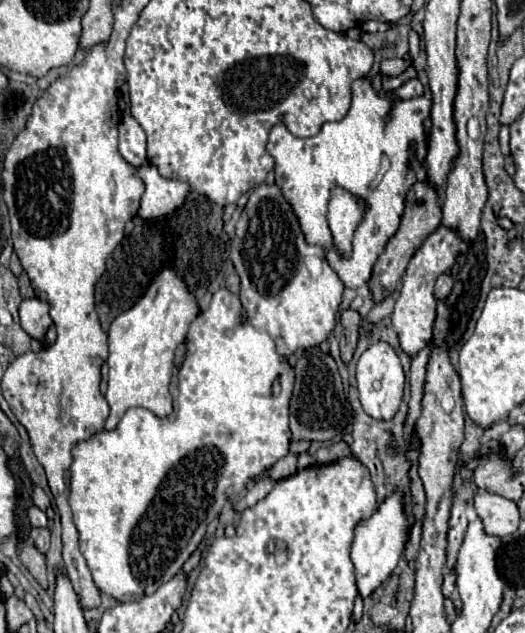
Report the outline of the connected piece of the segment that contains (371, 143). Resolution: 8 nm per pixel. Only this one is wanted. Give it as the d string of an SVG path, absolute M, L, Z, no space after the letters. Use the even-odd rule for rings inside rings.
M358 79L358 81L354 81L352 83L352 105L350 105L350 111L348 111L348 115L342 119L342 121L336 121L336 123L324 123L322 125L322 129L320 129L320 133L318 135L314 135L314 137L308 137L308 139L298 139L298 137L294 137L284 125L276 125L272 131L270 131L270 139L268 139L268 153L276 159L276 185L282 189L282 193L284 193L284 197L292 203L292 209L294 209L294 213L298 215L298 221L300 221L300 227L302 227L302 231L304 231L304 235L306 235L306 241L308 243L314 243L314 245L322 245L324 249L326 249L326 259L328 259L328 263L330 263L330 267L340 275L340 279L342 279L342 283L346 285L346 287L350 287L350 289L360 289L362 285L366 285L368 281L370 281L370 277L372 277L372 267L374 267L374 263L376 263L376 259L378 259L378 255L382 253L382 249L384 249L384 245L386 245L386 241L396 233L396 229L398 229L398 223L400 223L400 215L402 215L402 211L404 211L404 197L406 197L406 193L408 193L408 189L416 183L416 171L420 169L420 165L422 165L422 161L426 159L426 141L424 141L424 121L430 117L430 107L432 107L432 101L430 99L426 99L426 97L414 97L414 99L408 99L408 101L400 101L400 99L396 99L396 101L388 101L384 95L378 95L374 89L372 89L372 85L370 85L370 79ZM384 176L384 179L376 185L376 189L374 191L368 191L368 187L370 187L370 183L374 181L374 177L376 177L380 181ZM335 186L344 187L344 189L348 189L350 193L354 193L354 195L360 195L360 193L364 193L364 191L368 191L368 193L364 193L364 195L360 195L360 199L364 199L366 203L368 203L368 211L366 211L366 215L364 215L364 219L362 219L362 223L360 223L360 227L356 229L356 233L354 233L354 253L352 253L352 257L350 259L342 259L342 257L338 257L338 253L334 251L334 247L332 247L332 235L330 235L330 229L328 229L328 221L326 221L326 209L328 209L328 199L330 199L331 190Z

